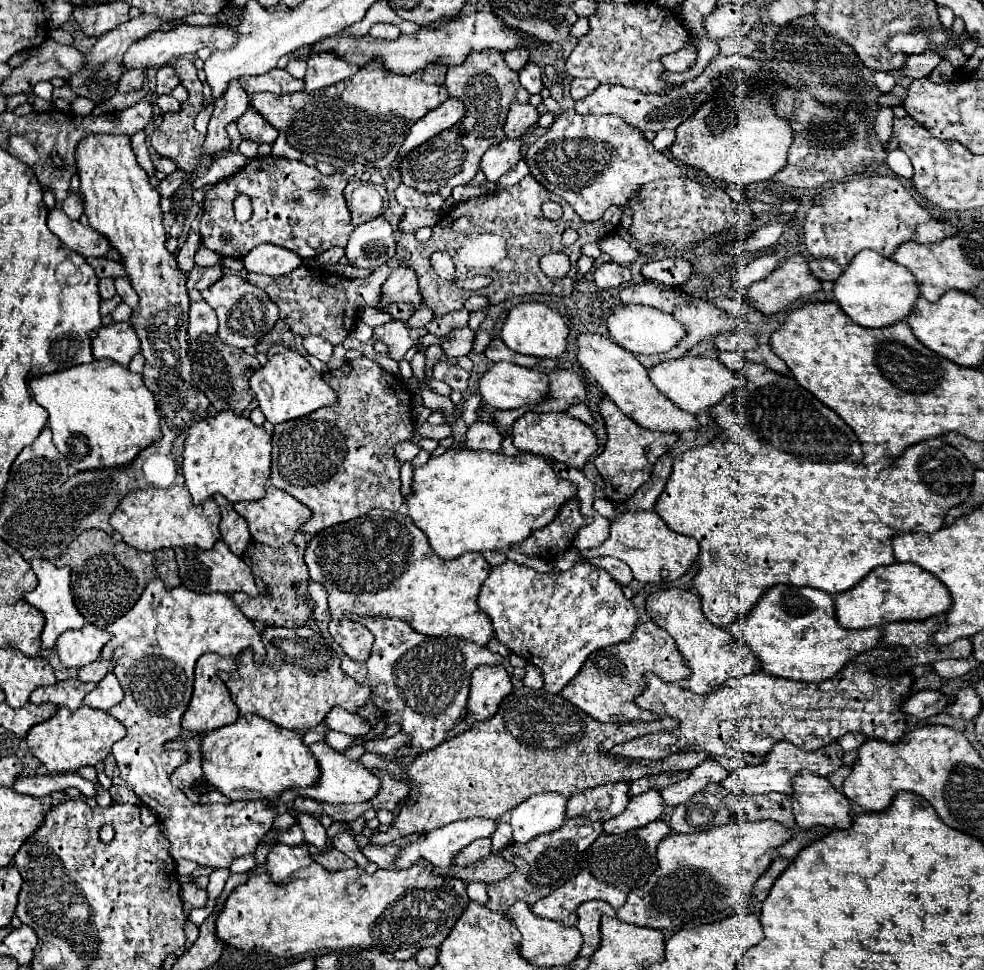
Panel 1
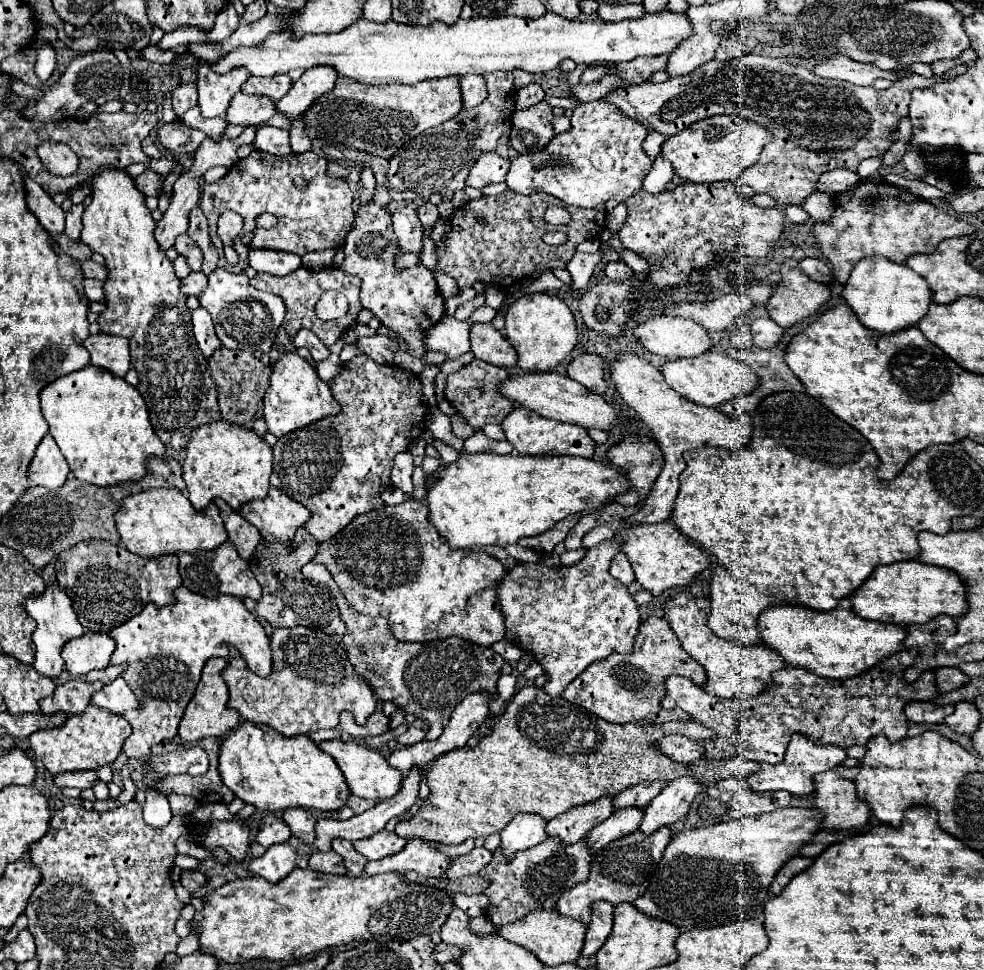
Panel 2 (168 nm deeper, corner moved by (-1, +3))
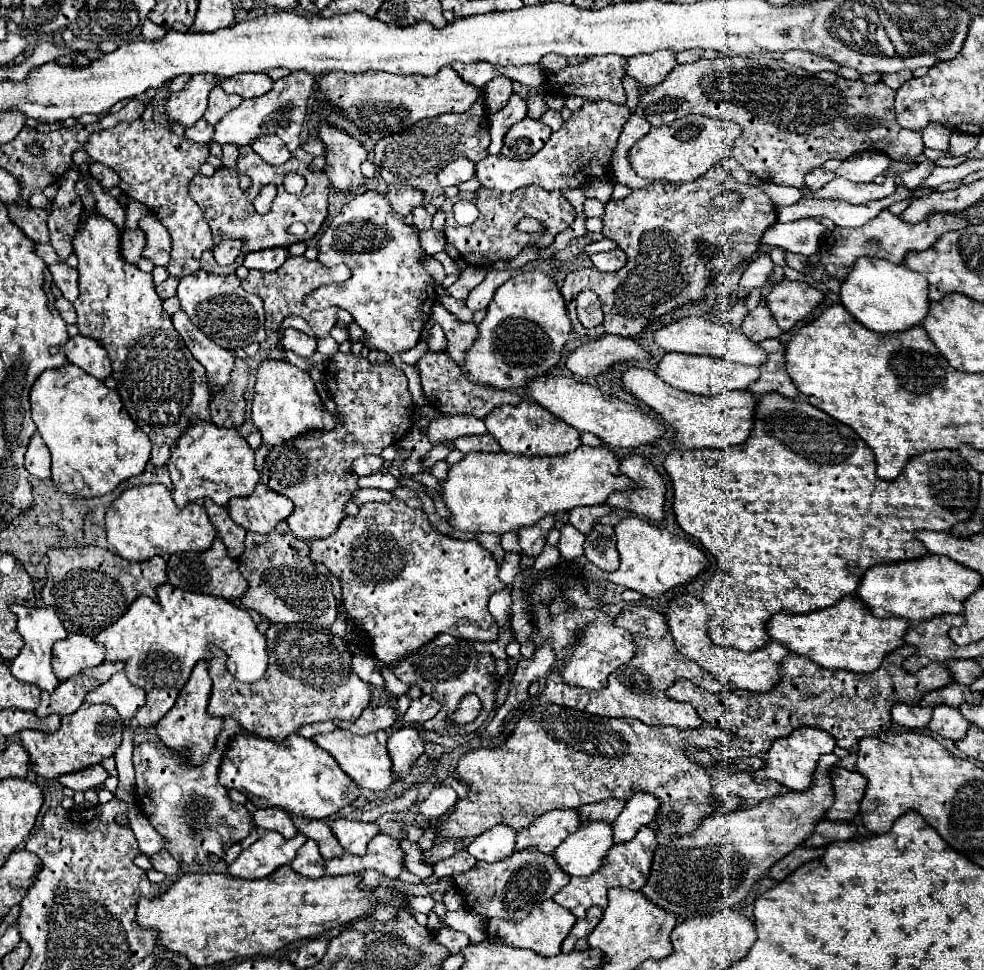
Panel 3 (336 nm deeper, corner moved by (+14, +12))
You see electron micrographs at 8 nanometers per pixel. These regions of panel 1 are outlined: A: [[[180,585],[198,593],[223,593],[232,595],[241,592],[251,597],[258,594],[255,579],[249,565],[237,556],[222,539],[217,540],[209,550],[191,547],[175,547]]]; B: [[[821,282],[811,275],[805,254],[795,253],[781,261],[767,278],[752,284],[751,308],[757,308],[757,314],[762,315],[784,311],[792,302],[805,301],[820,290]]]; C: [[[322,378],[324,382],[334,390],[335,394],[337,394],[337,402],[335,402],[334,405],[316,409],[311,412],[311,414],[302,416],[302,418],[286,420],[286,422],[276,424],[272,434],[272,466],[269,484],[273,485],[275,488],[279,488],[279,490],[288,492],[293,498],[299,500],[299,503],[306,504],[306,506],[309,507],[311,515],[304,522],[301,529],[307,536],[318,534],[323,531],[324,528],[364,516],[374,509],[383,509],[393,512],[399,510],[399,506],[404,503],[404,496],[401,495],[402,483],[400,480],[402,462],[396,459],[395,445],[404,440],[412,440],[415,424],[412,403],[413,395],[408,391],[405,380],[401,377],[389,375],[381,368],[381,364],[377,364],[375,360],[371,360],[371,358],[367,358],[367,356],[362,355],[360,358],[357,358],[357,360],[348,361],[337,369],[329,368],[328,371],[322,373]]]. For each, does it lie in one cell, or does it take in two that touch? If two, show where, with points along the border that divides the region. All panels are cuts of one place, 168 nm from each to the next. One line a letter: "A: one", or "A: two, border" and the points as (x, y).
A: one
B: one
C: one

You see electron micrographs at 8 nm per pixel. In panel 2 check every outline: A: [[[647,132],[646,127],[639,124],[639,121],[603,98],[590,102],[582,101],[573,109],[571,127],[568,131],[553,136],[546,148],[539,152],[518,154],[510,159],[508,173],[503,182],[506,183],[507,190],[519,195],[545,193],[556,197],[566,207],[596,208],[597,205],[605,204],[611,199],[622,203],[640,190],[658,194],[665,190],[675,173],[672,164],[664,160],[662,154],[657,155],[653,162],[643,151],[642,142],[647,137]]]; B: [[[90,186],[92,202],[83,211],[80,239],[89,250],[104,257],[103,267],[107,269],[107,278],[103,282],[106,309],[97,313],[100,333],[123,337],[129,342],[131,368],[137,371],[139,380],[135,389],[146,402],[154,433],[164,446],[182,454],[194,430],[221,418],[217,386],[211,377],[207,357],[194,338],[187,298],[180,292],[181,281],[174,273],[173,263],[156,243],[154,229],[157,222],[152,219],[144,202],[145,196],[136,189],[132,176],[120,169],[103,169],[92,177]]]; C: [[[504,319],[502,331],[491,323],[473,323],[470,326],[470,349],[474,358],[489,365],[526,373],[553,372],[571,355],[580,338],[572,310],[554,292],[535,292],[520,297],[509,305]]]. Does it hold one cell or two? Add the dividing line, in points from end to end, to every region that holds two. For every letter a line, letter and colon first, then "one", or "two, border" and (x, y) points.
A: two, border (653, 162), (641, 181), (641, 189)
B: one
C: two, border (502, 331), (503, 336), (515, 351), (516, 368)

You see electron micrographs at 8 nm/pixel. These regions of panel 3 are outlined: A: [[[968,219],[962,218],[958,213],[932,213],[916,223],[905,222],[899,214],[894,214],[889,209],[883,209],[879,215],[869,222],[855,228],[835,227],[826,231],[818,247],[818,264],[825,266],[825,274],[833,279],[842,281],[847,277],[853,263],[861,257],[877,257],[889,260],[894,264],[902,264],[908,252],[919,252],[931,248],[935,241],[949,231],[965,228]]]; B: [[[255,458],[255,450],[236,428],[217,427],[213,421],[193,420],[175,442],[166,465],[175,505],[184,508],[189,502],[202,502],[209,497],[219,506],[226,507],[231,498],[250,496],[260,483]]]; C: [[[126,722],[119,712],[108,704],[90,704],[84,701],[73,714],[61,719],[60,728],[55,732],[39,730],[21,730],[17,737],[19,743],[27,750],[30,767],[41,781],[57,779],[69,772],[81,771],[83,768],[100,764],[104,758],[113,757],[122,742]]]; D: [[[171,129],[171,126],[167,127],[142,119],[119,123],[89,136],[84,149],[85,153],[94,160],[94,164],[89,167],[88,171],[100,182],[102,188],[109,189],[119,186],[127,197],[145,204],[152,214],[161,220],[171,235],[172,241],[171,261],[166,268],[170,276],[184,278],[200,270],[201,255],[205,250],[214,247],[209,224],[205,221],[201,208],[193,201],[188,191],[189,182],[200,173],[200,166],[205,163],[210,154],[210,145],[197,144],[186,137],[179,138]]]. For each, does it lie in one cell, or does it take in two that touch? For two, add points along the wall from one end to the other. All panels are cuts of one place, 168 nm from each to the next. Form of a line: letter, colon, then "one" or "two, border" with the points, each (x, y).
A: one
B: one
C: one
D: two, border (94, 162), (99, 161), (110, 166), (120, 178), (118, 185)

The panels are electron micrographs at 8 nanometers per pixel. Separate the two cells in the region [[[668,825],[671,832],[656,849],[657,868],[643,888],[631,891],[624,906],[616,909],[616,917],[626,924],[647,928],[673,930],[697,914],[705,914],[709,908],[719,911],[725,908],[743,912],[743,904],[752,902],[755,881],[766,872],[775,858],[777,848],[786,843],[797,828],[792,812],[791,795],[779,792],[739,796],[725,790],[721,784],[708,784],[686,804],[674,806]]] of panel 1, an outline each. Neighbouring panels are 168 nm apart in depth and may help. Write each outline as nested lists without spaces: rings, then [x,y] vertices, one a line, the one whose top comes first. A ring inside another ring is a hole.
[[[708,784],[697,792],[686,804],[674,806],[668,825],[671,832],[691,834],[702,830],[710,830],[716,826],[734,824],[734,822],[755,822],[771,820],[783,827],[796,830],[795,815],[792,812],[791,795],[779,792],[757,794],[757,796],[739,796],[725,790],[721,784]]]
[[[760,820],[755,822],[734,822],[716,826],[710,830],[702,830],[691,834],[670,832],[656,849],[657,868],[647,879],[643,888],[631,891],[627,895],[624,906],[616,909],[616,917],[626,924],[634,924],[647,928],[673,930],[683,922],[697,914],[705,914],[709,908],[719,911],[725,908],[735,912],[743,912],[743,904],[752,902],[752,890],[755,881],[766,872],[775,858],[777,848],[786,843],[794,834],[794,829],[783,827],[778,822]]]

